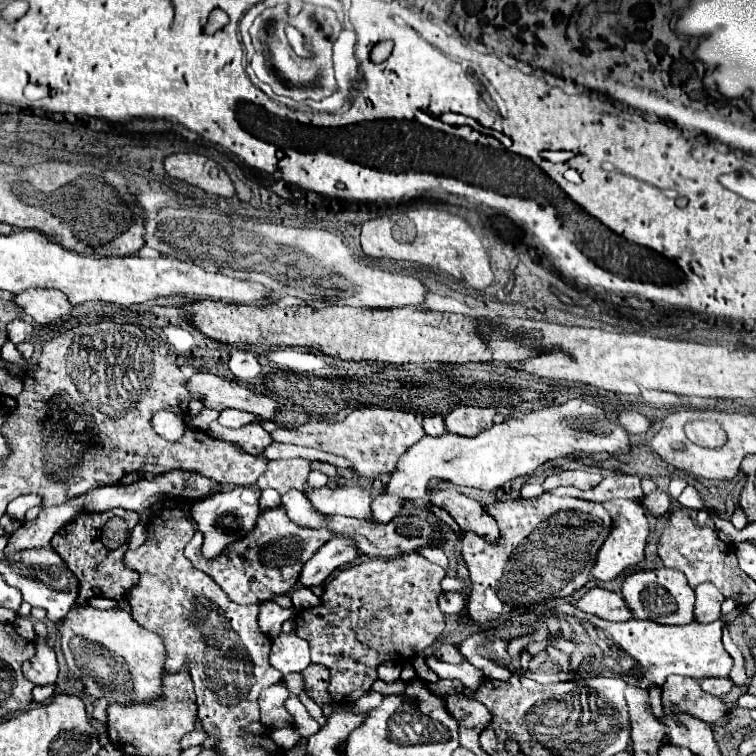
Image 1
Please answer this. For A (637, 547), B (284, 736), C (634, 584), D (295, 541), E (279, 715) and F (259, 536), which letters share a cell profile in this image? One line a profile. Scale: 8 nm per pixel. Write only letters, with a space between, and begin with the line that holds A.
A
B
C
D F
E

